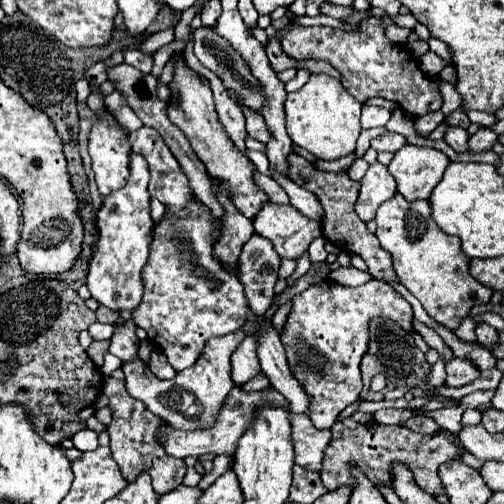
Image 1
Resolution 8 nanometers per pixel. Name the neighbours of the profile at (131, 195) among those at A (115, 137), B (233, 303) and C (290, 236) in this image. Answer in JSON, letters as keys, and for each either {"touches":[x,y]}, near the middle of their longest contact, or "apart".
{"A":{"touches":[127,177]},"B":{"touches":[144,266]},"C":"apart"}

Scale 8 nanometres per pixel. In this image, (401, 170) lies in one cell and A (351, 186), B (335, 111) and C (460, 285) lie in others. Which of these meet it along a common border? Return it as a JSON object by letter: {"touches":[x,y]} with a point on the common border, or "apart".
{"A":"apart","B":"apart","C":{"touches":[409,199]}}

